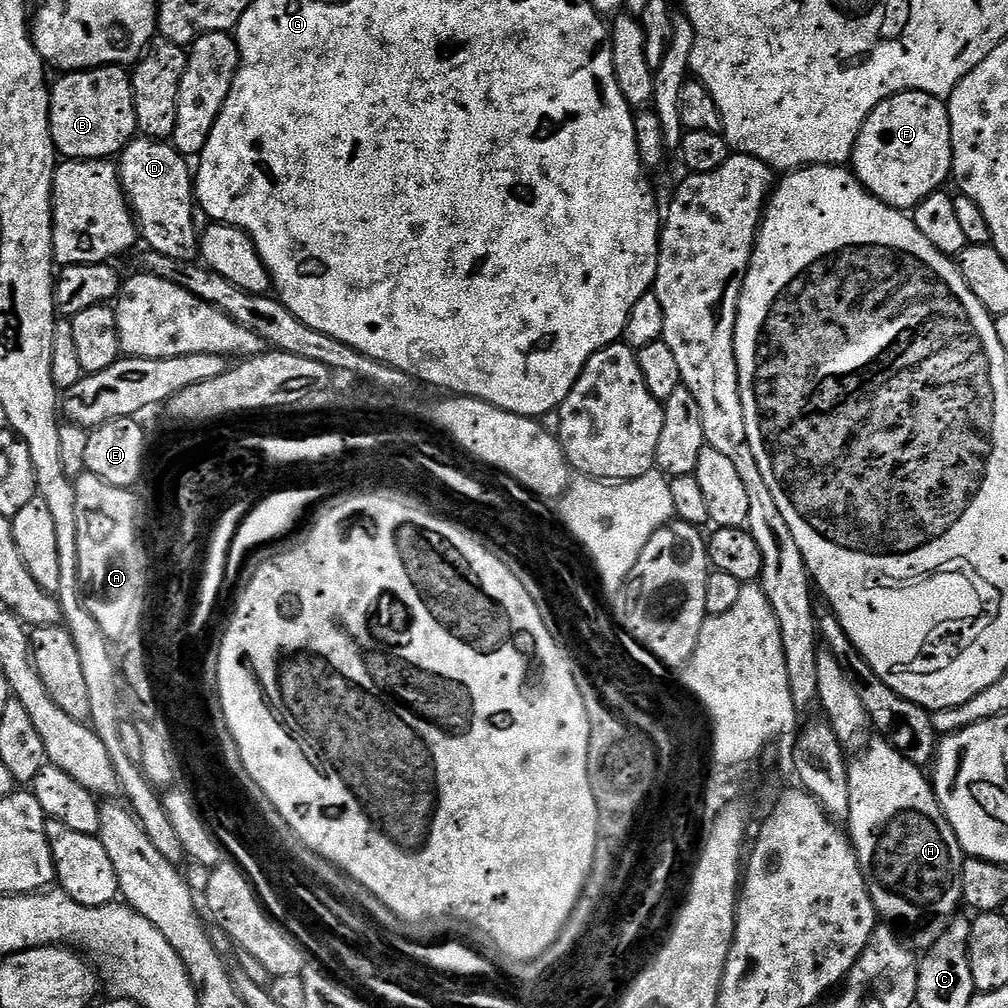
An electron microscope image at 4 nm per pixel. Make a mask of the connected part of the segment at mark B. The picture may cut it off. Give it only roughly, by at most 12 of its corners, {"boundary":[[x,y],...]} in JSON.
{"boundary":[[129,69],[50,88],[50,134],[70,160],[123,152],[138,132]]}

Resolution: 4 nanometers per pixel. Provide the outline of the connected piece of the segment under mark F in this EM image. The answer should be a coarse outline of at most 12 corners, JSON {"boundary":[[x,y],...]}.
{"boundary":[[886,98],[850,168],[886,206],[916,208],[952,174],[947,103]]}

